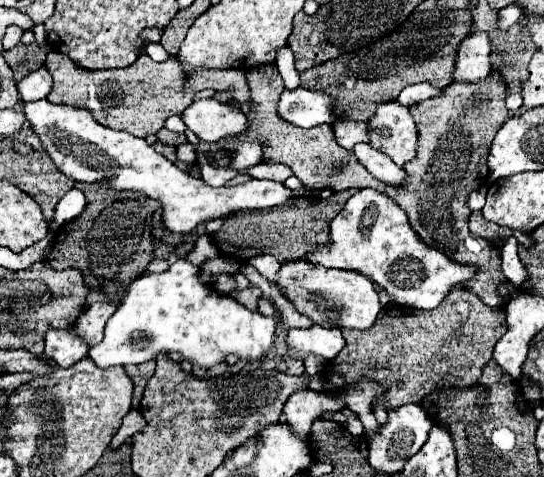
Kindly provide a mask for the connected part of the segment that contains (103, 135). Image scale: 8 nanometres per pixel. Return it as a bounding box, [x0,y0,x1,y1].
[24,99,294,233]

